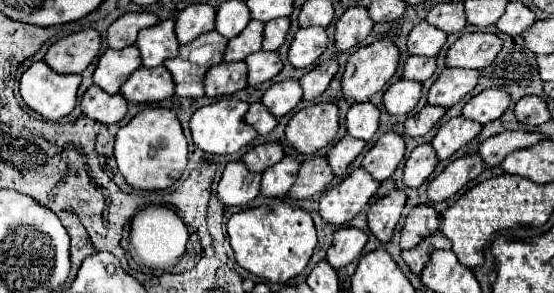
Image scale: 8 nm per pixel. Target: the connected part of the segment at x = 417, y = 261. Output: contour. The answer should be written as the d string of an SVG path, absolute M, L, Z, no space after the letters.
M436 233L428 239L424 239L418 247L414 249L408 249L408 251L402 251L402 259L406 261L406 265L410 267L410 271L414 275L420 275L420 269L424 269L424 265L428 263L428 257L432 255L432 251L436 249L452 249L450 241L442 235L442 233Z

